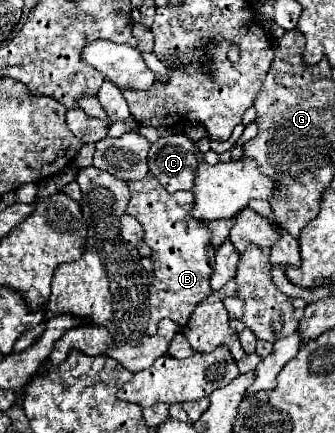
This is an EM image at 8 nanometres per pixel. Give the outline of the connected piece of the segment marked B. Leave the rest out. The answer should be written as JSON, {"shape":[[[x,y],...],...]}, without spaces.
{"shape":[[[147,176],[145,180],[139,182],[129,182],[129,190],[131,190],[131,200],[127,206],[127,214],[135,216],[139,220],[139,224],[143,226],[143,242],[151,248],[151,262],[153,262],[153,284],[151,284],[151,296],[149,296],[149,310],[151,310],[151,320],[149,320],[149,330],[147,334],[155,334],[157,332],[157,324],[163,318],[173,320],[175,324],[179,324],[179,328],[185,328],[193,310],[213,292],[211,290],[211,274],[215,270],[215,250],[211,246],[211,232],[207,228],[205,222],[197,220],[191,216],[193,210],[193,192],[175,192],[169,194],[155,176]]]}

